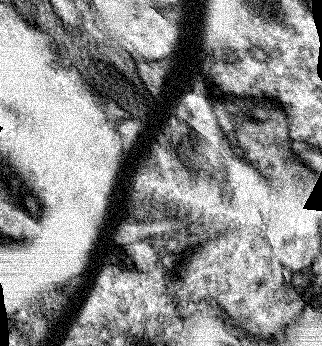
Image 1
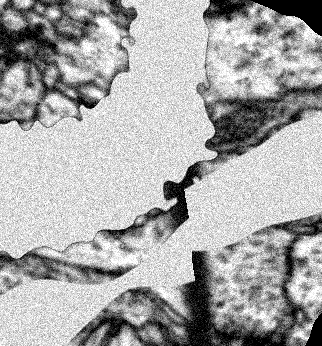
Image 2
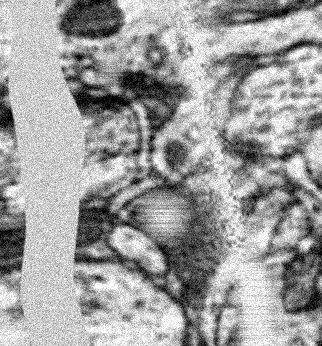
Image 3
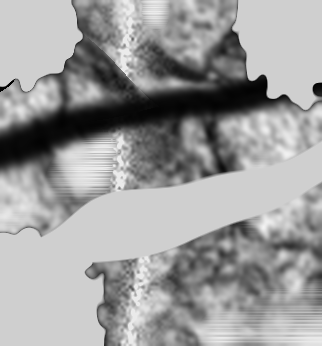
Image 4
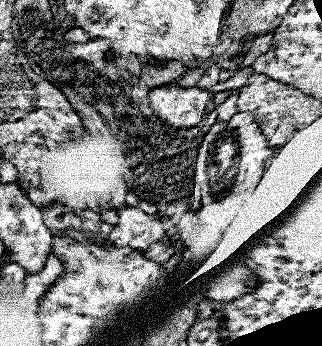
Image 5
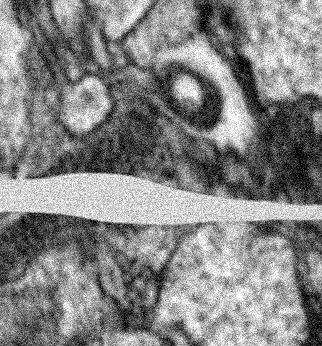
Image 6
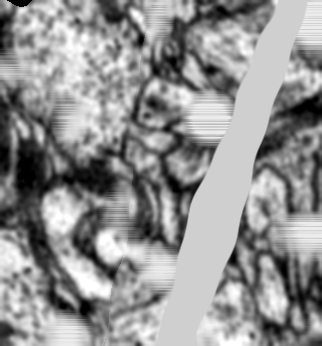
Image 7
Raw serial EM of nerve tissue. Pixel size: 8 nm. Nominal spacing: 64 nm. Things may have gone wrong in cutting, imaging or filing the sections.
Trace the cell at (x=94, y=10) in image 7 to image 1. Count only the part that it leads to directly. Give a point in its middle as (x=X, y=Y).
(x=233, y=267)

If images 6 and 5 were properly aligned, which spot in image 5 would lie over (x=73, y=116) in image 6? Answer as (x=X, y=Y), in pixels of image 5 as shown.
(x=165, y=94)

